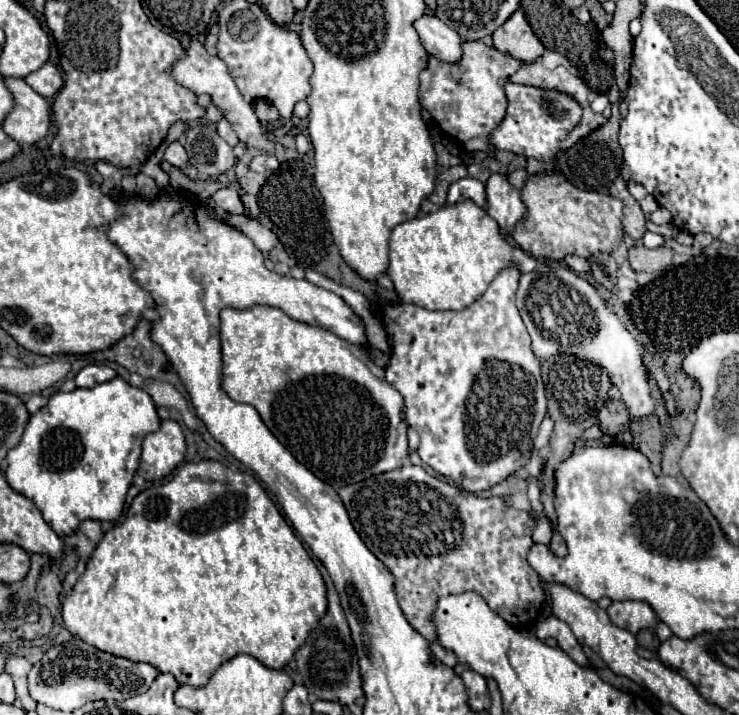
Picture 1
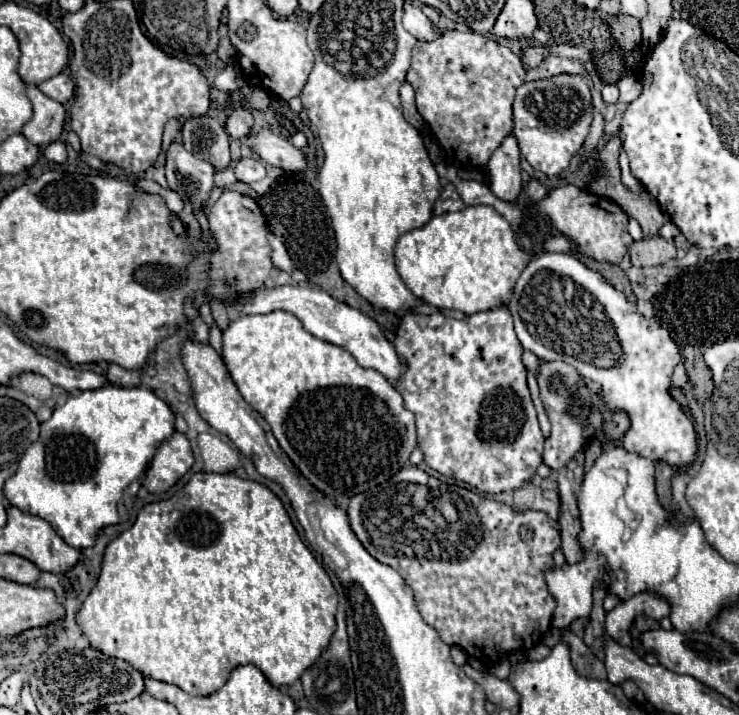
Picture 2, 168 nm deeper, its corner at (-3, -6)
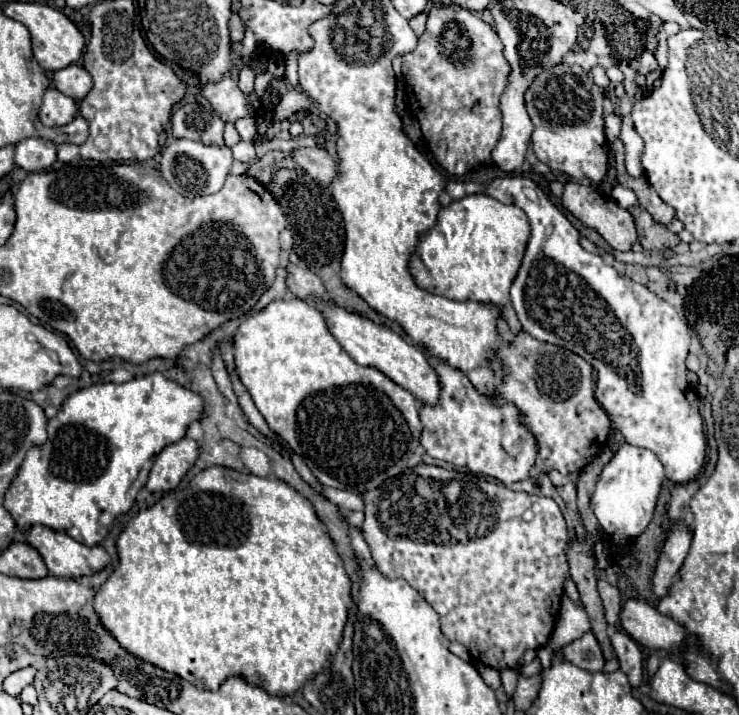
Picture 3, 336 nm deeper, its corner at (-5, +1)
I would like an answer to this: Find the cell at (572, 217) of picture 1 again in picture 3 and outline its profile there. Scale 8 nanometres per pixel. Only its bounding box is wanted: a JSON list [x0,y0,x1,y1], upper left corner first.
[562,183,638,251]

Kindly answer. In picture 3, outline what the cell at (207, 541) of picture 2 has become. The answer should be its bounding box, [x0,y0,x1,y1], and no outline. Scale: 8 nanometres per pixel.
[94,467,352,697]

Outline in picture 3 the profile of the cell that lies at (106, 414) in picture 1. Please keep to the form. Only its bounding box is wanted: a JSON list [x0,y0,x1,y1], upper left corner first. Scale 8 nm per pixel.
[4,373,204,547]

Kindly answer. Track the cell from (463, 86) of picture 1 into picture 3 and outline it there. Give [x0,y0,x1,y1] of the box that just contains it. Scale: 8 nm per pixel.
[401,3,510,175]

